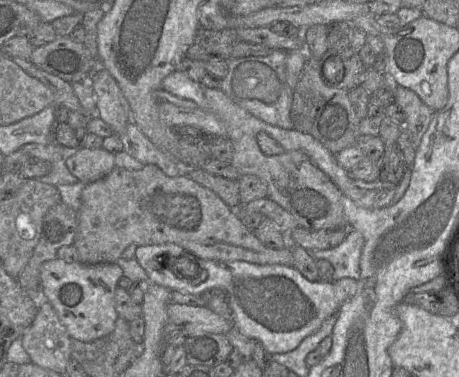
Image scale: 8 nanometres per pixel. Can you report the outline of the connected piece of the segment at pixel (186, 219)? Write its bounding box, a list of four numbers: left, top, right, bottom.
[74,164,293,266]

